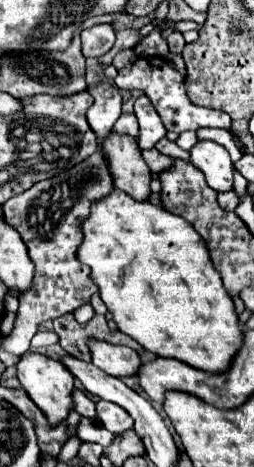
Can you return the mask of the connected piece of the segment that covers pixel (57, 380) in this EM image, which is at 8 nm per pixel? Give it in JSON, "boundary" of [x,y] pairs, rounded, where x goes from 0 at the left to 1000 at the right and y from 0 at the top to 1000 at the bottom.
{"boundary":[[[94,758],[71,784],[71,814],[87,831],[110,839],[110,848],[134,857],[134,865],[181,887],[197,912],[228,912],[252,904],[291,874],[283,839],[291,839],[291,809],[276,809],[276,797],[260,784],[244,784],[228,771],[181,767],[165,758]]]}

